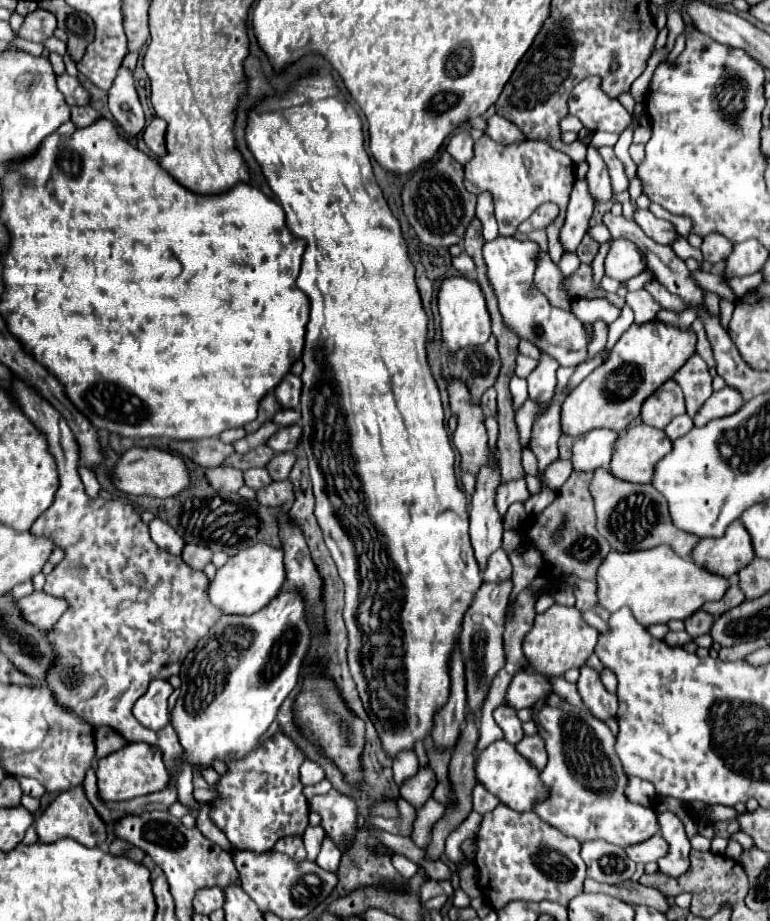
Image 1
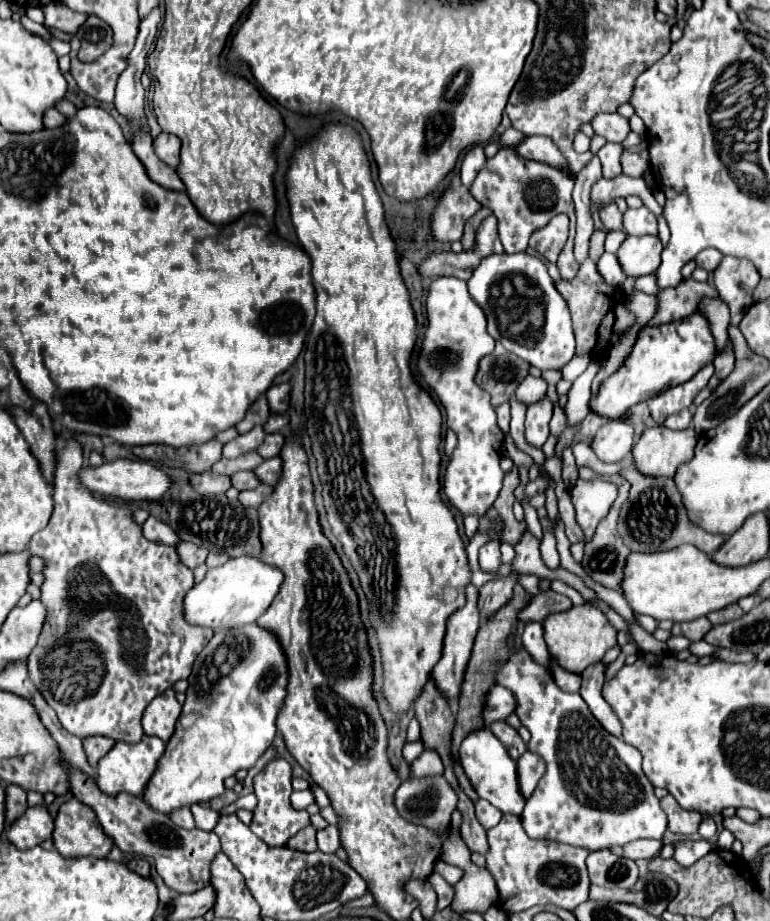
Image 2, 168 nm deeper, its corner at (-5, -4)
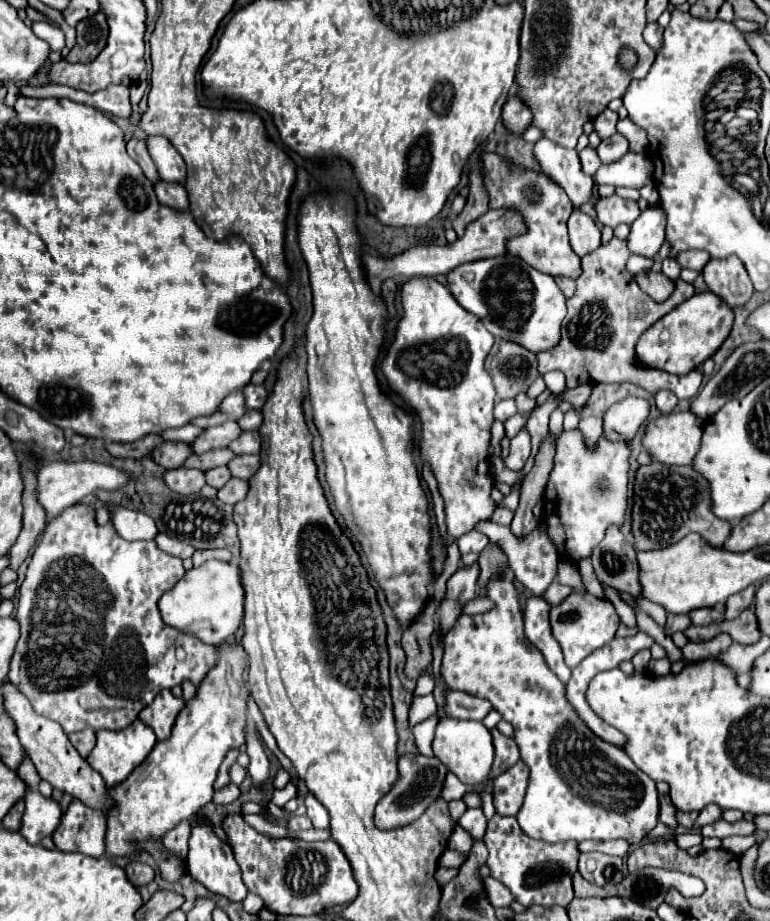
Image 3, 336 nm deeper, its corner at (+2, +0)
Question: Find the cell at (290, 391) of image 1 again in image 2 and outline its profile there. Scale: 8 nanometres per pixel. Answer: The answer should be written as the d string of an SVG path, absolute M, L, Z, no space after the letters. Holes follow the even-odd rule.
M278 384L278 386L270 386L266 392L268 398L268 406L270 412L276 414L284 414L288 410L288 400L290 400L290 386L288 384Z

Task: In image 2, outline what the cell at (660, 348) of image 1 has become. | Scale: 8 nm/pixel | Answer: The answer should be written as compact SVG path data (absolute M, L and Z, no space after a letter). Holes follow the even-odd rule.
M694 312L686 320L668 326L646 326L638 332L636 344L624 366L612 374L602 386L598 396L590 402L590 408L600 416L622 418L628 408L638 402L650 400L672 386L688 382L700 368L712 362L716 356L714 336L710 332L708 318Z

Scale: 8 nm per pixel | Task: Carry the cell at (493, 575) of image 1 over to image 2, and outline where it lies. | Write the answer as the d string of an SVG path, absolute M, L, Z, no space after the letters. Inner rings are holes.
M492 540L492 544L484 544L480 548L480 566L484 572L496 572L500 566L500 544Z

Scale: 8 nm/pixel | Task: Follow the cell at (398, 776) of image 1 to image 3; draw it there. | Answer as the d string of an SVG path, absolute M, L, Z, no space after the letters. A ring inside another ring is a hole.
M427 694L427 696L421 696L421 698L415 698L413 700L413 706L409 710L409 726L415 728L421 720L427 720L435 714L437 710L437 704L433 700L433 694Z

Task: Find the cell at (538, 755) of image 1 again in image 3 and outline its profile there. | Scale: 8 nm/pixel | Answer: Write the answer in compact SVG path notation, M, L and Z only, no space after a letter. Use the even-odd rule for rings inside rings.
M517 762L507 772L495 778L495 810L503 816L515 816L523 804L529 784L529 768L525 762Z

